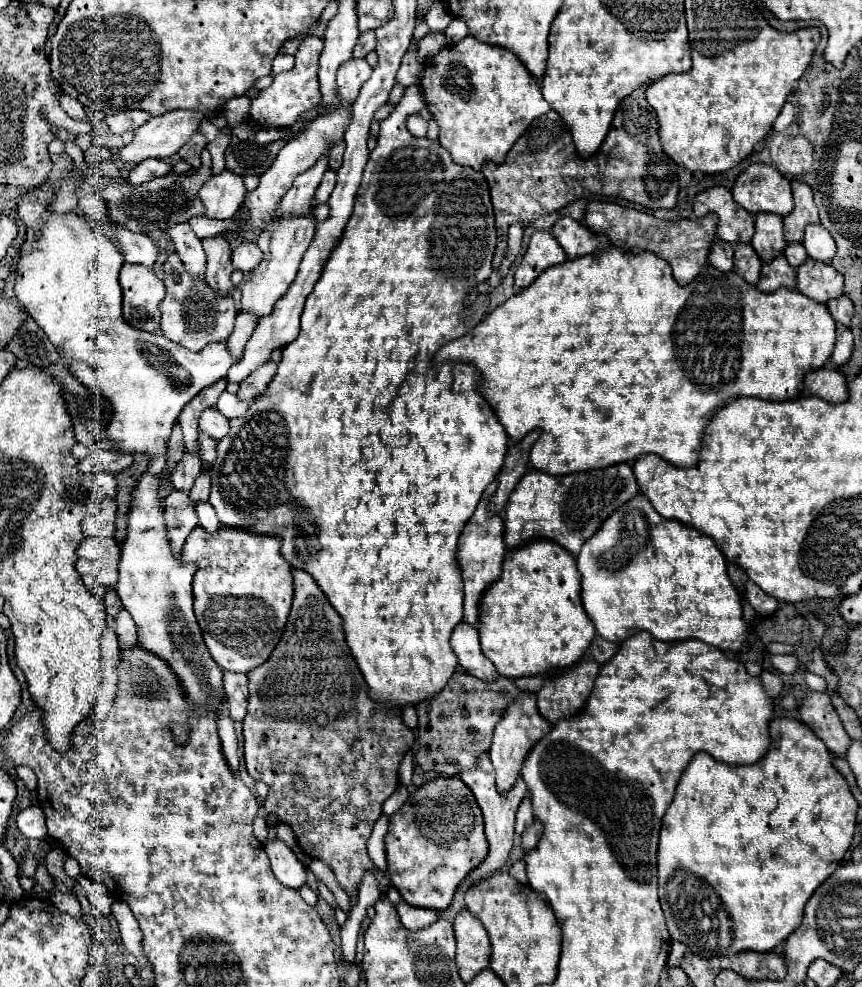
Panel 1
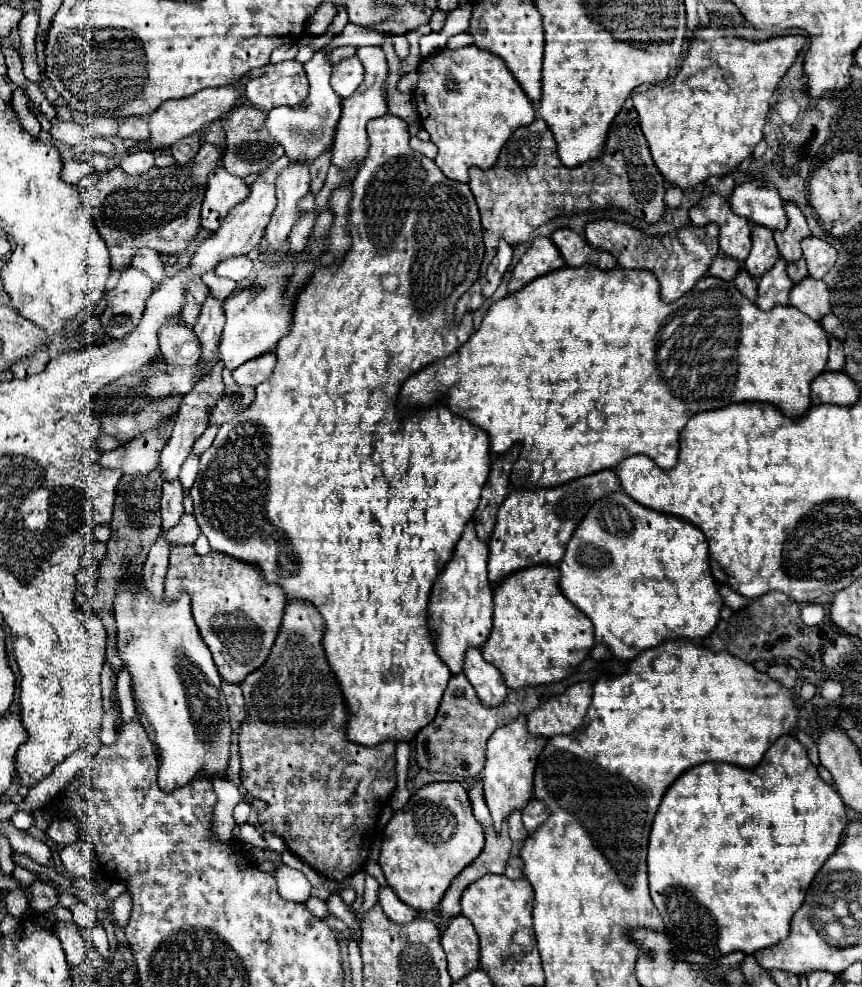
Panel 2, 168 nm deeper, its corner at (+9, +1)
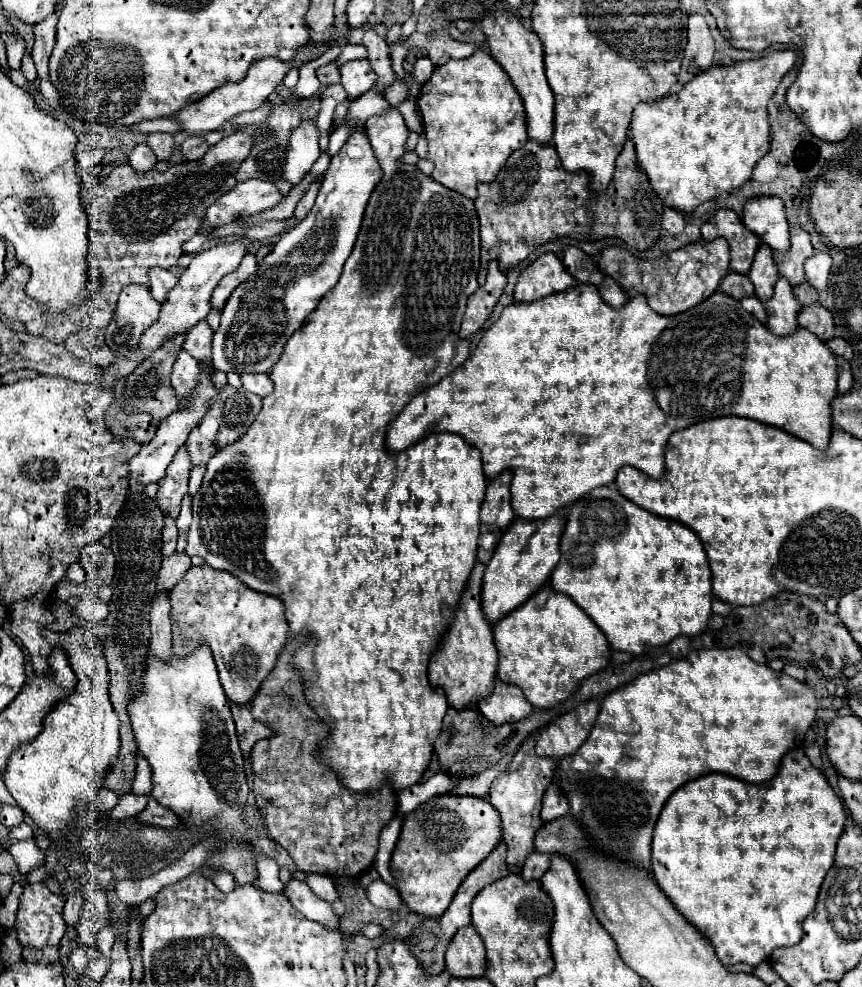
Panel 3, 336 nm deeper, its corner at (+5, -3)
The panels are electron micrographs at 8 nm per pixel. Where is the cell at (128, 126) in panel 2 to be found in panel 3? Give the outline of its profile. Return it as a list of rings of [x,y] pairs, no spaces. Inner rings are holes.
[[[150,133],[146,135],[148,145],[154,149],[158,161],[170,161],[174,151],[174,135],[170,133]]]

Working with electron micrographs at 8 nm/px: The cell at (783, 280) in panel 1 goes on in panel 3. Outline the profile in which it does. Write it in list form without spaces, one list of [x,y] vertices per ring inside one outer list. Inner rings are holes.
[[[784,277],[778,279],[778,283],[774,287],[774,295],[772,295],[772,299],[768,299],[764,303],[764,307],[768,313],[766,325],[774,335],[786,337],[798,329],[796,317],[798,317],[802,305],[800,305],[800,301],[796,301],[796,297],[792,293],[792,285],[788,285],[788,281],[784,281]]]

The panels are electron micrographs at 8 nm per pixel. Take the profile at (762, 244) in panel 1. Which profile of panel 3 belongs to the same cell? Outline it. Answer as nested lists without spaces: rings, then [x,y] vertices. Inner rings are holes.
[[[762,245],[754,257],[752,269],[748,273],[750,281],[756,287],[756,297],[760,301],[768,301],[774,293],[774,285],[778,281],[778,273],[776,273],[776,263],[772,261],[772,249],[768,249],[768,245]]]

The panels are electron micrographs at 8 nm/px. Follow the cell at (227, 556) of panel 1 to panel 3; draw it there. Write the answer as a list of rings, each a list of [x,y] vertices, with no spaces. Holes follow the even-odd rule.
[[[202,565],[186,571],[170,593],[170,605],[172,653],[176,657],[186,657],[192,649],[206,643],[212,649],[228,701],[250,705],[260,683],[274,669],[282,645],[288,641],[284,603],[278,597],[248,589],[244,583],[230,577],[230,573],[220,573],[210,565]]]

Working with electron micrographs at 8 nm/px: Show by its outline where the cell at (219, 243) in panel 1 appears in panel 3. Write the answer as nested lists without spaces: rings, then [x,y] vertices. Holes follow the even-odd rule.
[[[200,367],[200,385],[196,387],[196,393],[192,397],[192,407],[190,409],[184,409],[184,411],[174,411],[172,415],[168,415],[164,421],[160,421],[158,425],[158,431],[154,435],[154,439],[148,443],[148,445],[142,445],[140,453],[136,457],[130,459],[130,487],[138,493],[142,491],[148,483],[158,483],[164,473],[166,473],[166,467],[168,463],[172,461],[174,453],[184,445],[184,441],[188,439],[190,431],[200,423],[200,417],[204,415],[204,409],[208,409],[208,403],[212,397],[216,397],[216,389],[214,389],[214,383],[210,379],[210,373],[208,369]]]

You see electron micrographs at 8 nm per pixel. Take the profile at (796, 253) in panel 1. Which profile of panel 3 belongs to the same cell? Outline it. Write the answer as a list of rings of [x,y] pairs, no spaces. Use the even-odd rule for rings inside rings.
[[[802,283],[802,285],[794,287],[794,295],[796,295],[796,299],[802,305],[814,305],[814,303],[818,303],[818,291],[812,289],[812,285],[808,285],[808,283]]]

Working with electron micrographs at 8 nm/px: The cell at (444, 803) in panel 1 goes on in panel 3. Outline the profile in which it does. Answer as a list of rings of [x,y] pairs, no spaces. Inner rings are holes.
[[[442,795],[432,797],[402,823],[390,871],[404,905],[424,917],[440,917],[466,875],[476,869],[502,841],[500,813],[484,799]]]

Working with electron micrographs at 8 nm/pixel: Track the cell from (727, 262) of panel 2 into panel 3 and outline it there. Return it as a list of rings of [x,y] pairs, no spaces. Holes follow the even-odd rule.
[[[728,273],[728,277],[724,277],[724,281],[720,283],[720,291],[734,299],[744,299],[744,297],[754,295],[754,285],[750,283],[750,279],[746,275]]]

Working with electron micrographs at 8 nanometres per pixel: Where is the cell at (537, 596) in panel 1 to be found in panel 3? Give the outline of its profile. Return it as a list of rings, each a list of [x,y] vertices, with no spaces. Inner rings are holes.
[[[544,585],[532,599],[508,613],[494,625],[498,649],[498,673],[504,683],[518,685],[538,709],[552,709],[572,697],[580,683],[600,673],[610,661],[610,645],[596,623],[582,609],[550,585]]]

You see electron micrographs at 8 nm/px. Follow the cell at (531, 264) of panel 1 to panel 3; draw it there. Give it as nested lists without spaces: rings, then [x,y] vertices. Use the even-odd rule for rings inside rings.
[[[544,253],[518,277],[514,299],[516,301],[536,301],[552,293],[566,291],[574,287],[576,279],[564,271],[562,261],[554,253]]]

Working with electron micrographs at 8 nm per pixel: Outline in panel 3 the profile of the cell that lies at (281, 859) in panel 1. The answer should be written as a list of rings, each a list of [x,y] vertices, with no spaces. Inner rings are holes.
[[[298,879],[288,881],[284,887],[284,895],[306,919],[316,921],[332,931],[340,929],[340,915],[336,915],[336,911],[328,901],[314,895],[314,891],[304,881]]]

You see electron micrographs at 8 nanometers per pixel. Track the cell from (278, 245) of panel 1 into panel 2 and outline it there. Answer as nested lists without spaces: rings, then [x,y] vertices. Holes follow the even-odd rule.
[[[288,165],[288,169],[276,181],[276,197],[278,205],[270,217],[270,223],[264,231],[264,239],[270,247],[284,247],[292,227],[300,221],[304,211],[298,209],[298,201],[310,189],[308,169],[296,169],[296,165]]]

